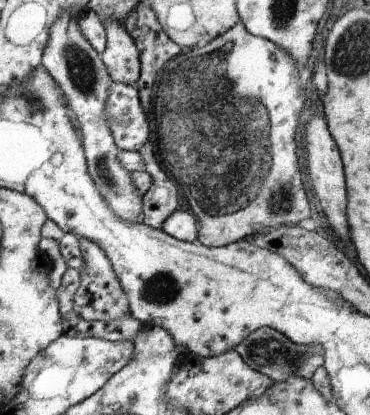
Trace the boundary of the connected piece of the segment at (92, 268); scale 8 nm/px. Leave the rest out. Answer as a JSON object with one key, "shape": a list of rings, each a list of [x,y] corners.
{"shape":[[[84,237],[79,238],[79,245],[84,259],[84,266],[79,271],[81,281],[73,296],[74,312],[85,321],[107,321],[128,315],[129,302],[126,293],[103,248],[100,248],[97,242]]]}

